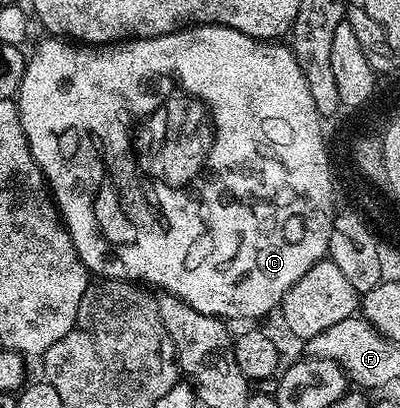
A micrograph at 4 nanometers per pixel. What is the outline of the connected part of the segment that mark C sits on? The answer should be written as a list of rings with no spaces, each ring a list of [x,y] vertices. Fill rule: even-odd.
[[[192,24],[186,28],[174,30],[172,34],[165,36],[157,36],[156,38],[130,37],[126,40],[102,44],[76,44],[74,41],[64,40],[59,36],[47,36],[47,39],[26,59],[23,79],[17,95],[17,105],[21,128],[25,132],[29,148],[33,152],[33,160],[37,160],[37,164],[47,180],[47,185],[55,199],[56,206],[59,208],[63,223],[67,225],[67,231],[73,240],[73,248],[77,248],[88,271],[100,279],[146,284],[148,287],[156,286],[156,291],[172,294],[185,300],[185,304],[189,304],[189,308],[193,308],[197,312],[205,312],[205,316],[224,320],[263,318],[270,310],[278,311],[282,307],[285,292],[289,292],[289,288],[293,288],[293,284],[297,284],[297,280],[301,280],[301,276],[305,276],[305,272],[309,272],[309,268],[313,268],[313,264],[322,262],[328,257],[327,226],[331,226],[331,182],[327,182],[327,158],[323,158],[323,153],[329,149],[329,143],[323,139],[323,126],[319,123],[322,122],[321,115],[317,112],[317,104],[313,104],[313,96],[309,96],[309,84],[305,84],[305,72],[301,72],[301,64],[297,64],[295,53],[292,52],[290,45],[280,44],[275,40],[250,38],[240,30],[214,24]]]

